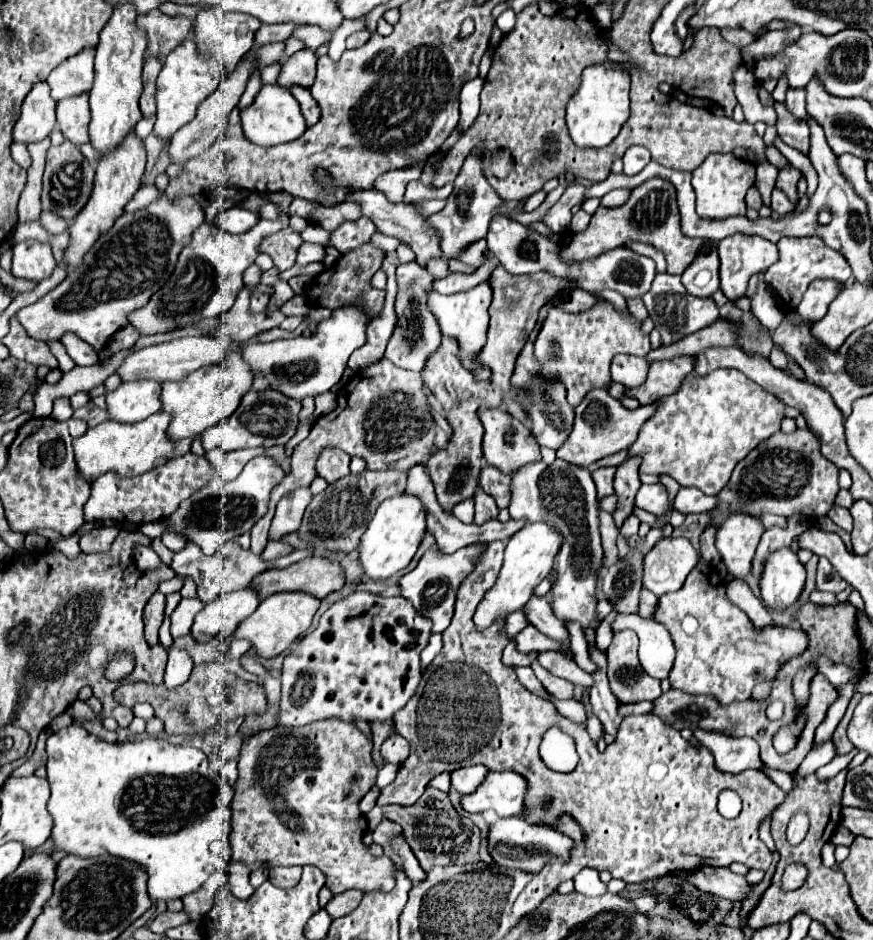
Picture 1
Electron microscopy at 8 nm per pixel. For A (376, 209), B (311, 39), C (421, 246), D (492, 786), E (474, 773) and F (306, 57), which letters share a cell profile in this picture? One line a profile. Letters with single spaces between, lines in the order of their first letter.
A C
B
D
E
F

